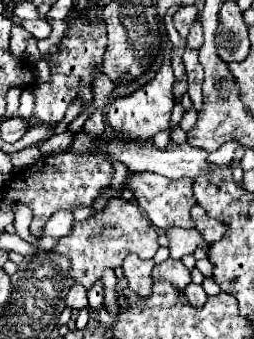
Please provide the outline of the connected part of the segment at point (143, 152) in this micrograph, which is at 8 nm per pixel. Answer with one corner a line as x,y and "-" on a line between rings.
114,139
108,143
108,151
112,153
112,157
116,161
122,161
128,169
138,171
138,173
158,173
164,175
168,179
182,179
182,177
190,177
190,179
198,179
200,175
210,175
210,171
214,171
214,163
208,161
208,151
200,151
198,147
190,147
188,143
176,145
176,143
168,143
164,149
158,149
150,143
146,145
136,145
136,143
122,143
120,139

